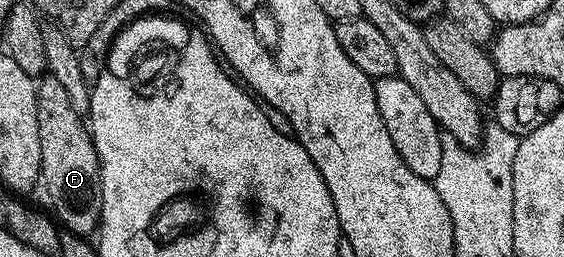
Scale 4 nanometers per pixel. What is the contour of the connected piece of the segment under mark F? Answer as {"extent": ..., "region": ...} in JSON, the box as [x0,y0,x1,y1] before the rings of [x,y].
{"extent":[37,73,103,235],"region":[[[50,73],[38,80],[37,134],[41,137],[41,187],[51,198],[54,218],[74,235],[96,234],[103,214],[103,182],[99,180],[99,158],[84,116],[73,109],[65,89]]]}

